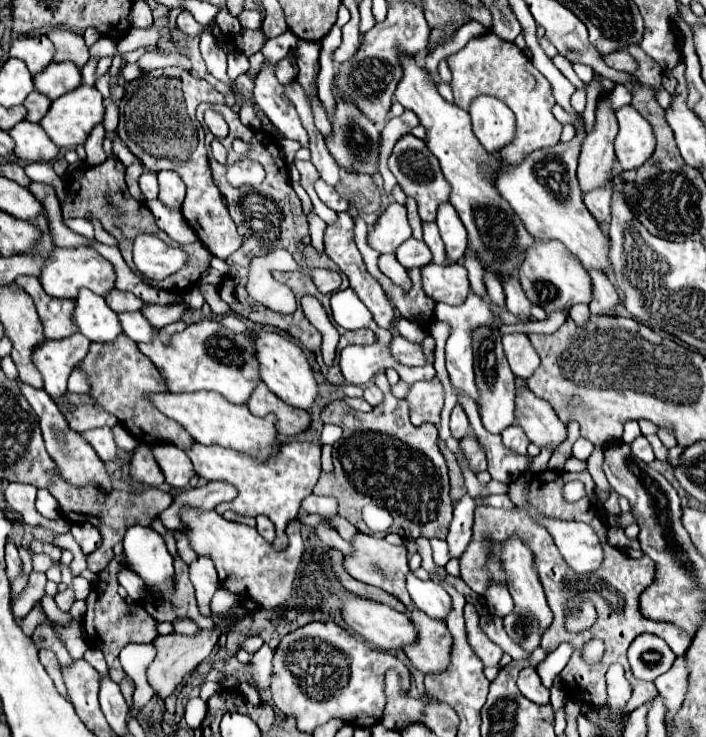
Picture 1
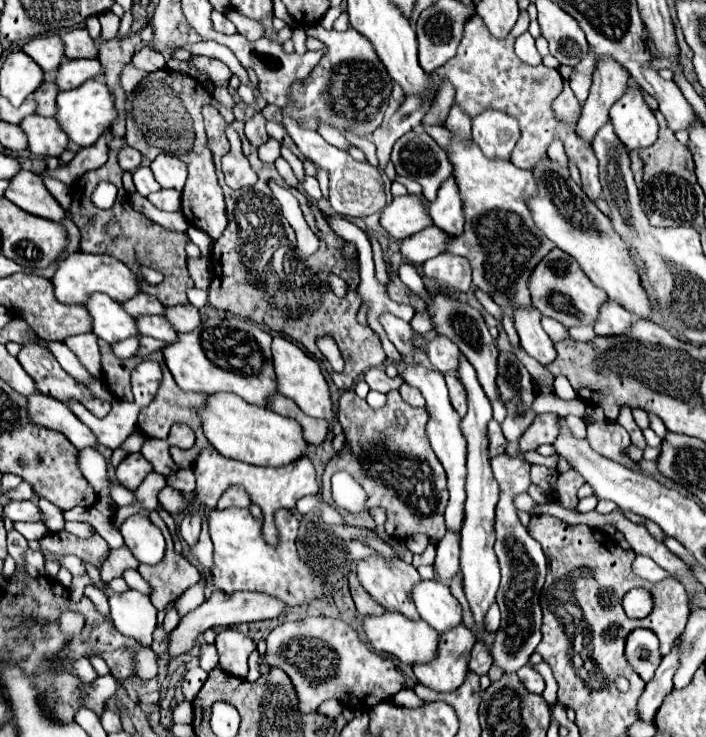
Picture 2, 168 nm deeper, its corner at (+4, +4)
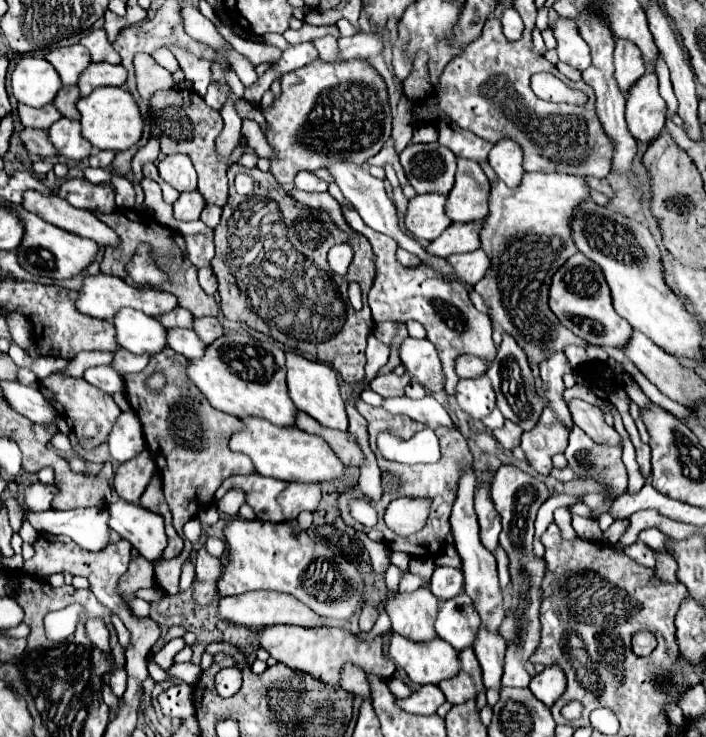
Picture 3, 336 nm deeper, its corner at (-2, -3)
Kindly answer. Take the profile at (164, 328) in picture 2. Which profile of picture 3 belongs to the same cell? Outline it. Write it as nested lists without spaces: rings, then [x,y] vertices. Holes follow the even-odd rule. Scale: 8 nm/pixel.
[[[184,328],[168,330],[168,346],[186,358],[202,358],[206,350],[206,344],[200,342],[198,334],[194,330],[184,330]]]

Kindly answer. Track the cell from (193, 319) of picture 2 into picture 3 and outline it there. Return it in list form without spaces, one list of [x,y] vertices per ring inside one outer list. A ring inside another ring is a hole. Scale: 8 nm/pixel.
[[[198,318],[198,320],[194,320],[194,332],[198,332],[202,342],[210,344],[224,334],[224,328],[218,322],[218,318]]]

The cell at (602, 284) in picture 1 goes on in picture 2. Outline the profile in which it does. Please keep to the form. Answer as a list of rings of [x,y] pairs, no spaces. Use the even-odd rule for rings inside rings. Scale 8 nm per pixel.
[[[608,299],[604,307],[600,307],[600,319],[594,325],[596,335],[622,335],[630,325],[634,317],[630,311],[624,311],[624,307],[618,307],[618,303],[612,303]]]

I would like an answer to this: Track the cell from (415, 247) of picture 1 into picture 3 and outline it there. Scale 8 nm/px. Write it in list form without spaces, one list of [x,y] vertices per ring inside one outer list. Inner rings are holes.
[[[482,218],[480,222],[454,222],[444,234],[440,234],[436,240],[432,240],[428,244],[428,252],[434,256],[442,256],[448,258],[450,254],[460,254],[460,252],[474,252],[480,248],[480,230],[482,230],[482,222],[486,218]]]

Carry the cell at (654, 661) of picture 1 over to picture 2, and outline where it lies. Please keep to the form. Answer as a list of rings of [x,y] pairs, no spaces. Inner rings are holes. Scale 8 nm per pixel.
[[[634,629],[626,639],[626,659],[644,681],[650,681],[662,659],[660,641],[650,629]]]

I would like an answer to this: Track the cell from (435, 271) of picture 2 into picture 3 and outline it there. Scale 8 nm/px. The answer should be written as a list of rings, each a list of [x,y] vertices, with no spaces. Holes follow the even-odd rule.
[[[482,248],[466,254],[452,254],[448,256],[448,262],[452,264],[454,272],[458,274],[458,280],[474,286],[478,280],[484,278],[486,270],[490,268],[490,258]]]

